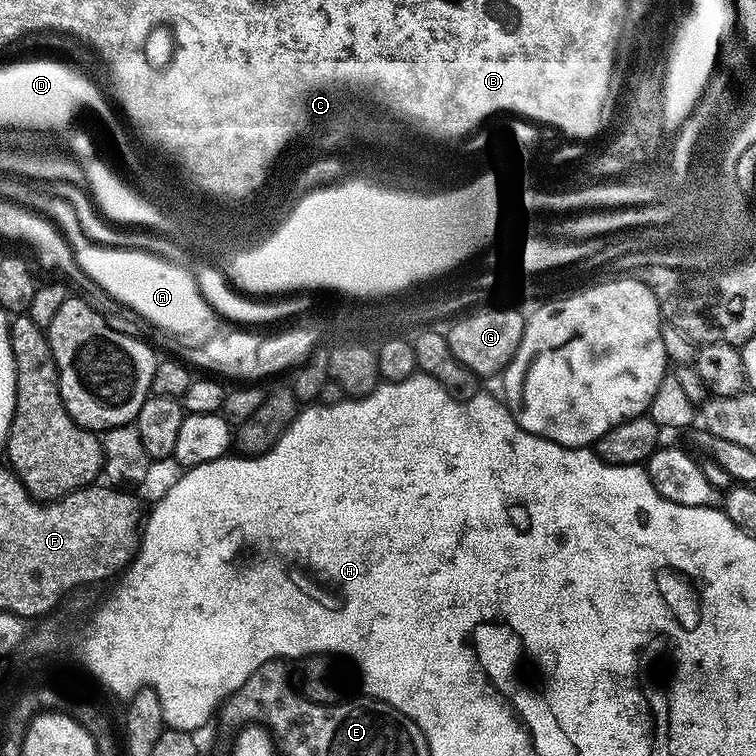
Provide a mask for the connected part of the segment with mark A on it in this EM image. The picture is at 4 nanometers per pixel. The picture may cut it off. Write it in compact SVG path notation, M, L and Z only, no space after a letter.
M74 220L62 228L66 241L70 244L79 268L98 287L106 290L116 301L130 306L148 321L149 325L172 334L215 333L219 326L216 312L206 302L200 290L195 273L189 268L156 256L150 252L130 246L108 248L95 244L82 233Z

